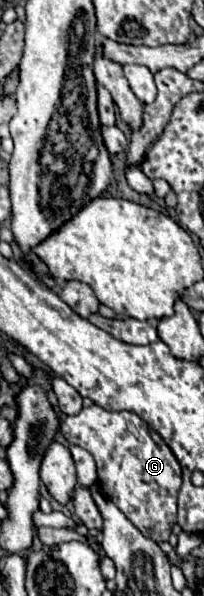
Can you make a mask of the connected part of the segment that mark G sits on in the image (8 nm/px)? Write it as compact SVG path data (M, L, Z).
M101 406L83 408L77 416L65 416L61 420L61 434L69 444L85 448L97 462L99 486L109 500L151 540L169 540L173 526L177 524L177 494L181 488L181 466L165 440L137 414L133 412L107 412Z

